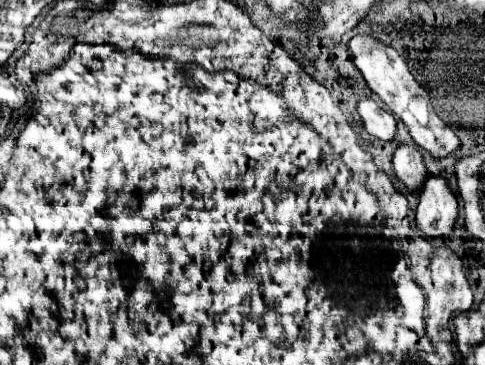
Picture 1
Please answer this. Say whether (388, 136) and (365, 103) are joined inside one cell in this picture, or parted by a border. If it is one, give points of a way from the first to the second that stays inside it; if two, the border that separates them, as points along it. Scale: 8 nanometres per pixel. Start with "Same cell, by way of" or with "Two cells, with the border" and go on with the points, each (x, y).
Same cell, by way of (377, 120)

